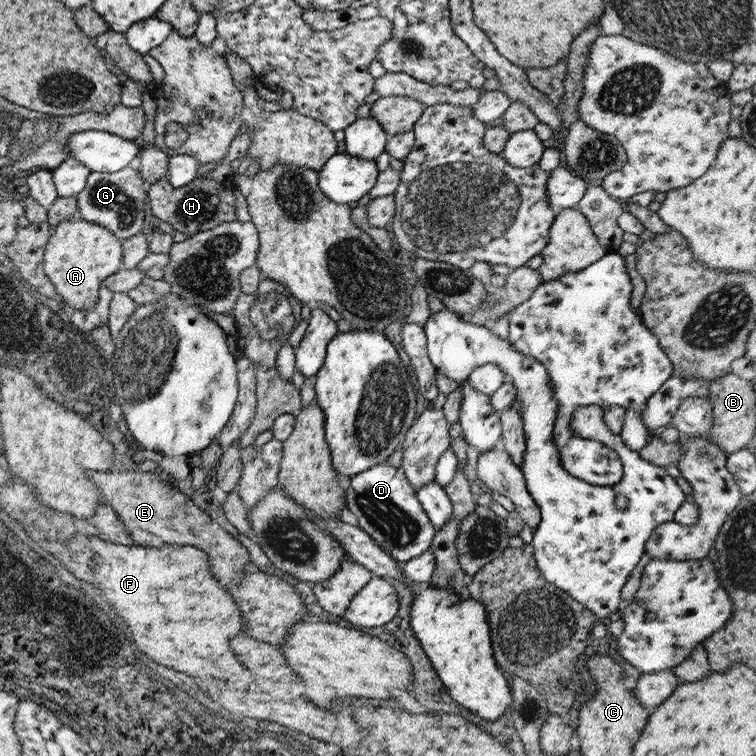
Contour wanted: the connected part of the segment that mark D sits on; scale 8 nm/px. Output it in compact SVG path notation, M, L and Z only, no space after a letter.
M379 463L359 472L351 478L345 496L346 508L357 518L357 527L378 543L391 560L407 562L430 549L436 528L421 508L401 467Z

